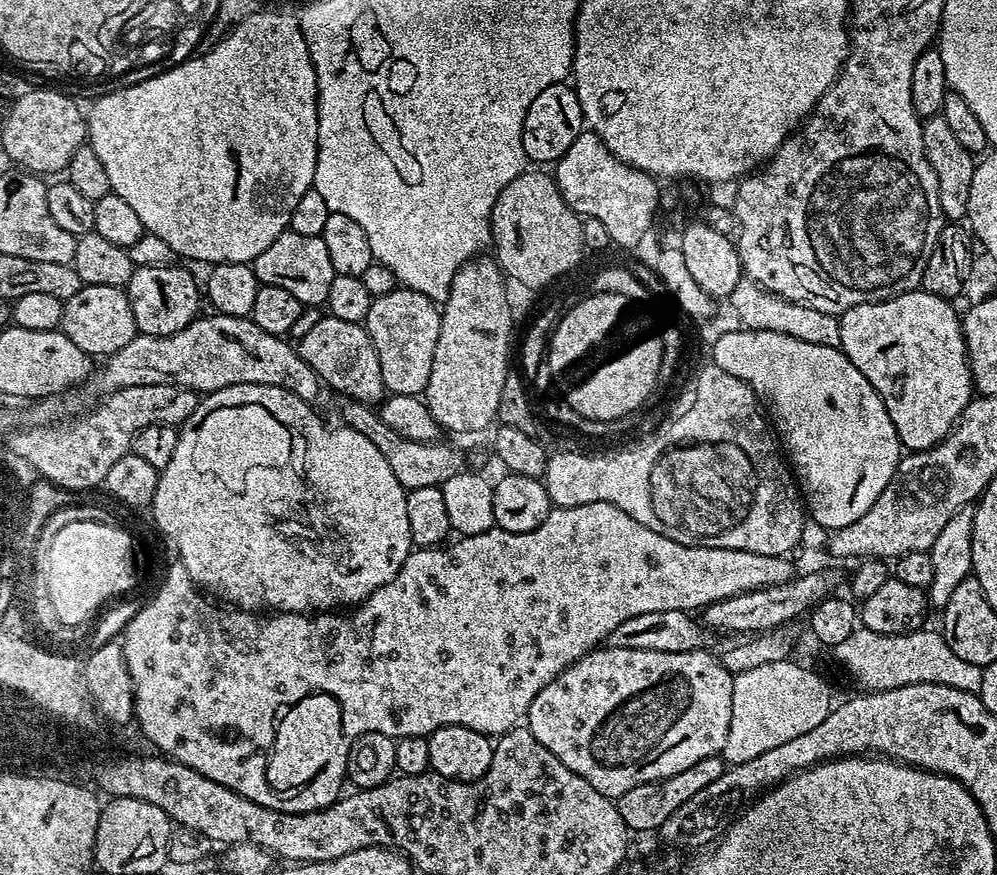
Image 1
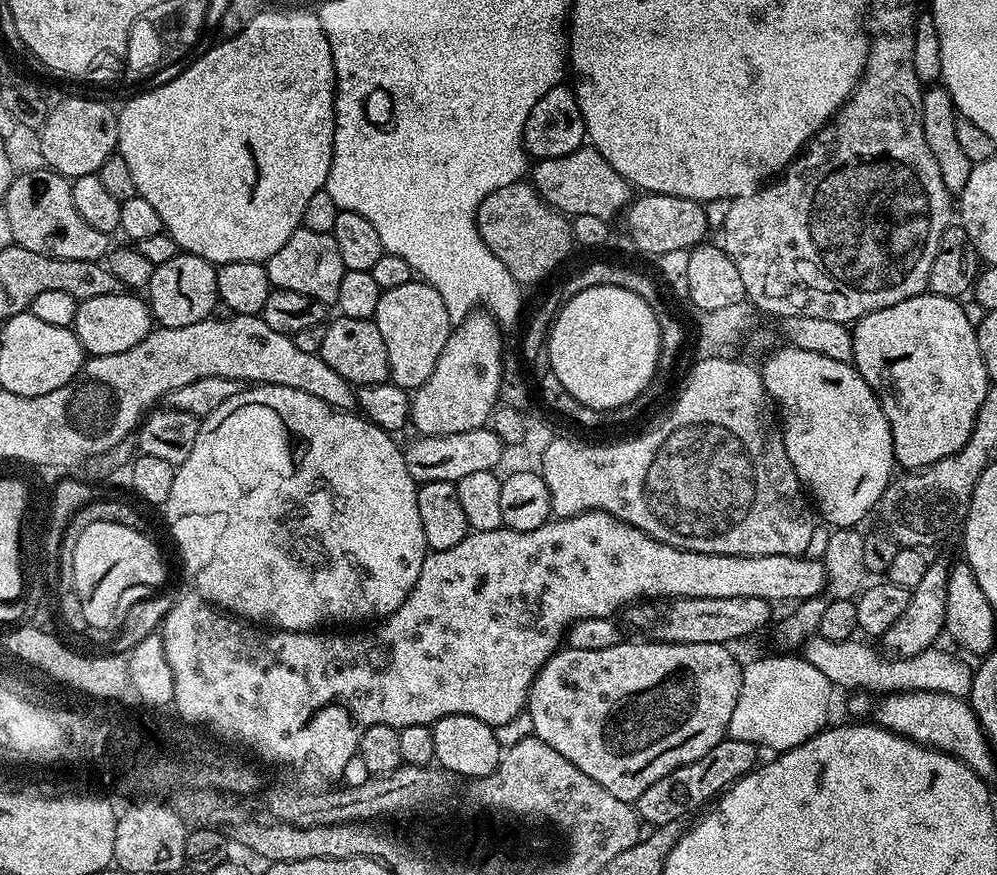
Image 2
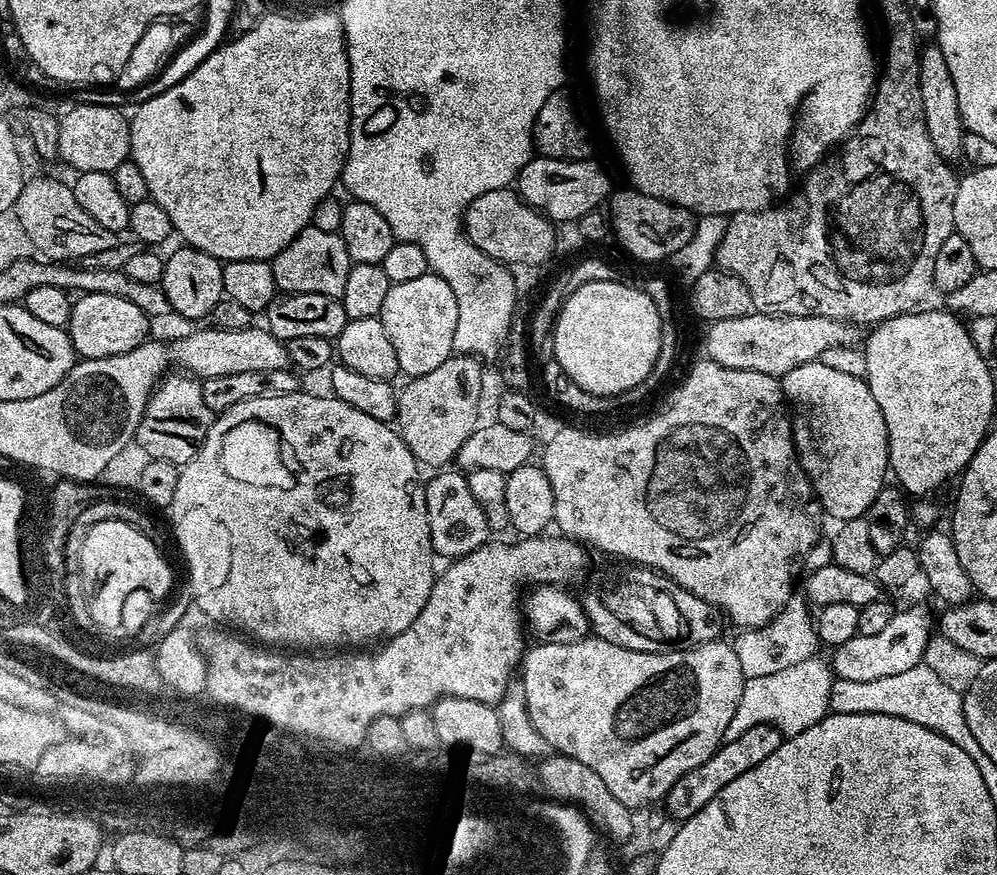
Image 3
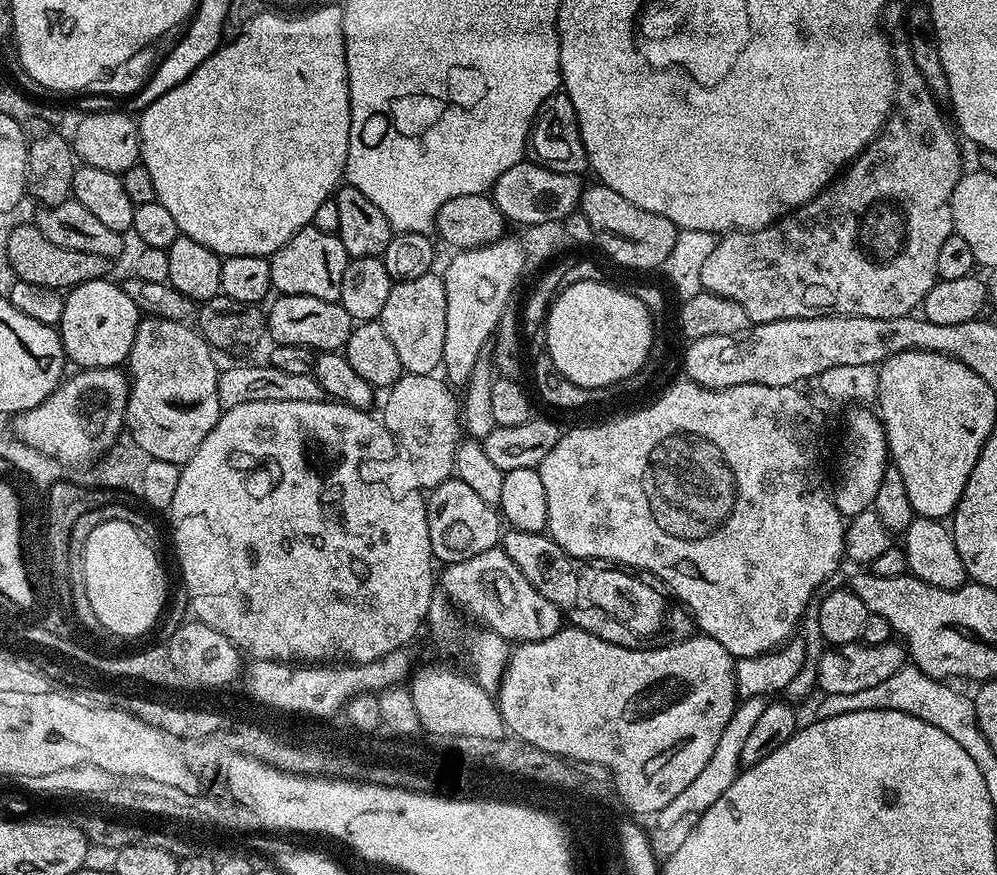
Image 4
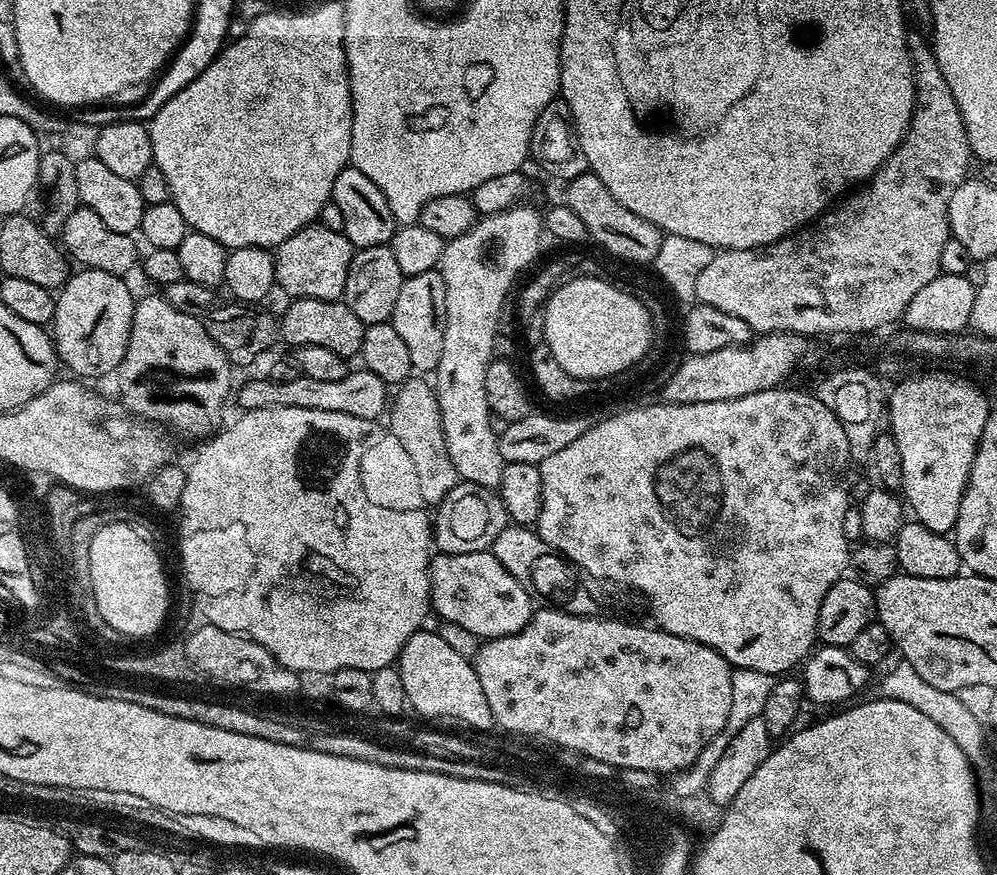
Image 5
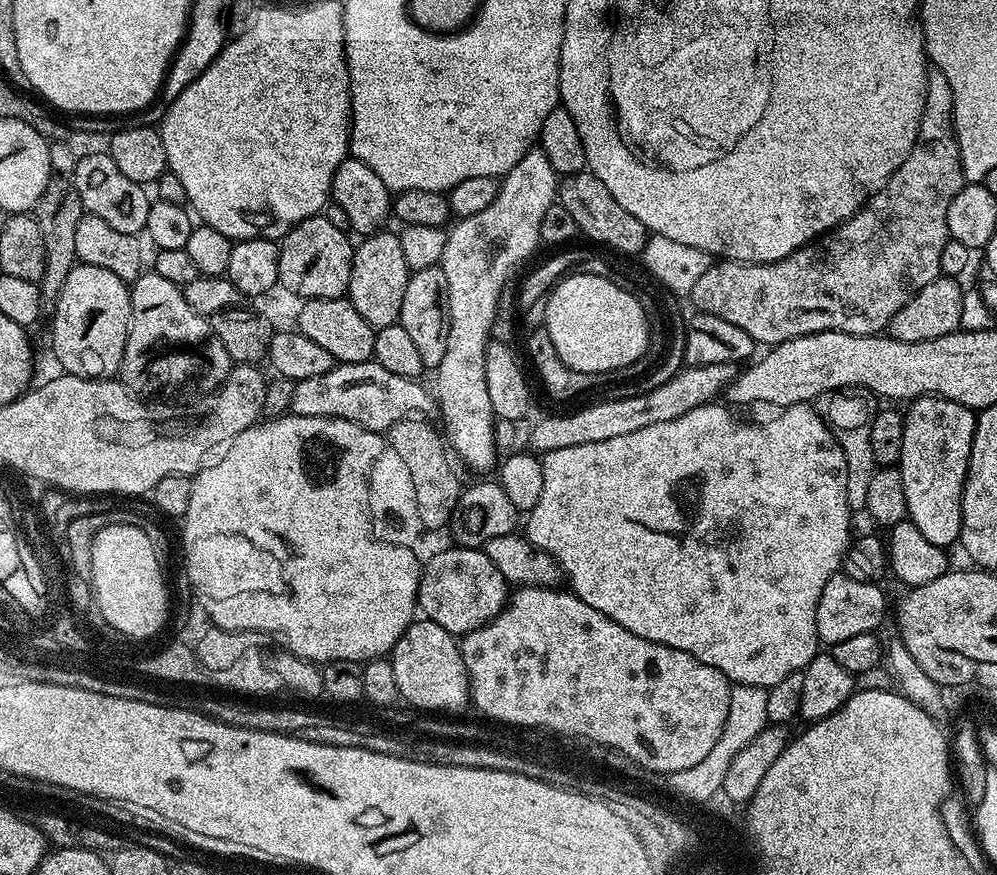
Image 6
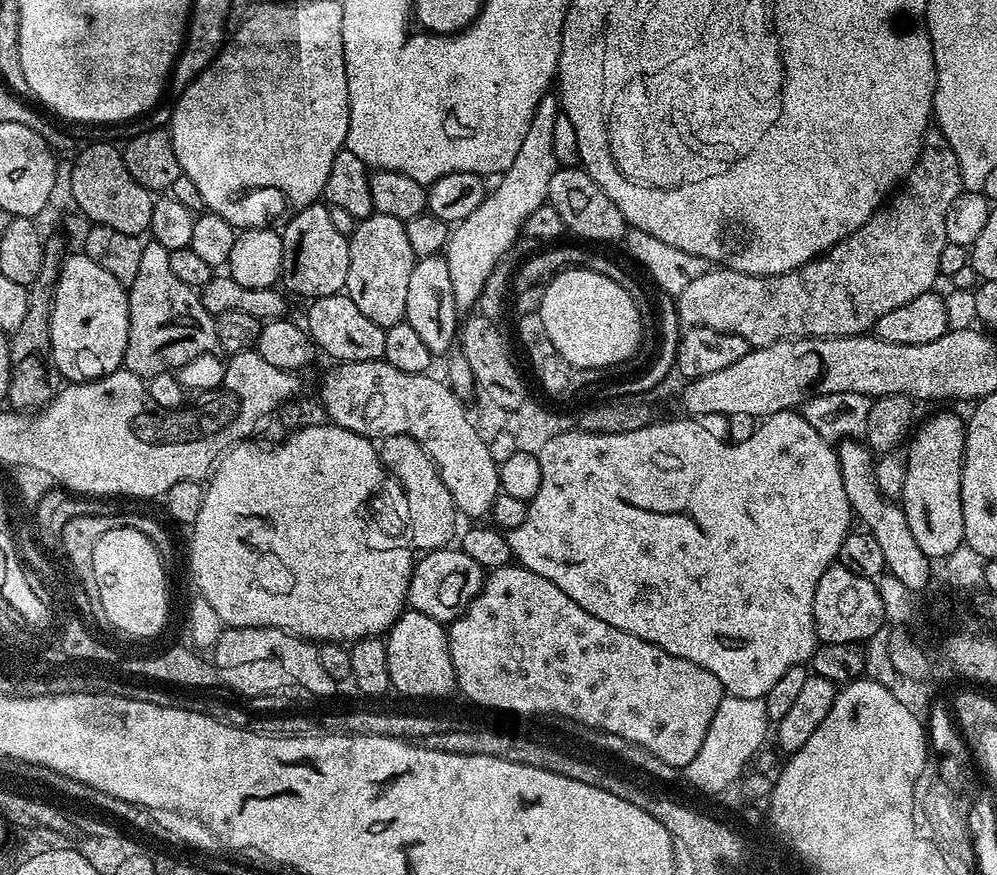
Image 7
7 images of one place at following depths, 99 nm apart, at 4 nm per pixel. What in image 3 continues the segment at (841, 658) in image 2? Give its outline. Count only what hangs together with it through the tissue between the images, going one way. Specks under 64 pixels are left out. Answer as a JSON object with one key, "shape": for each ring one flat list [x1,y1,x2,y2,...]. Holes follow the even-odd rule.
{"shape":[[794,594,786,606,774,619,762,628,745,629,732,645,741,663,745,679,778,674,787,667,796,666,799,662,813,659,821,649,820,637,814,627,814,618,808,612,807,599,800,594]]}

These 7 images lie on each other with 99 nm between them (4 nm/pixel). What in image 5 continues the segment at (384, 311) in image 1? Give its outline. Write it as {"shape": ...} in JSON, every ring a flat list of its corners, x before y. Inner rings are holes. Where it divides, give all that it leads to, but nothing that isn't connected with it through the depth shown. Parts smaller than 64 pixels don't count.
{"shape":[[439,270,426,274,409,276,404,281,402,290,398,290,398,303,390,323,410,349,410,362,413,369,420,374,435,373,438,358,442,358,442,338,446,322,446,282,442,282]]}

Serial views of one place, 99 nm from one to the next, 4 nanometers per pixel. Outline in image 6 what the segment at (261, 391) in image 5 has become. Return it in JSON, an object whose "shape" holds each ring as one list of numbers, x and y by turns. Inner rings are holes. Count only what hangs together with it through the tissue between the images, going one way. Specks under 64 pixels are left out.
{"shape":[[375,359,353,364,337,363,326,374,295,381,292,406,293,416,322,418,333,416,346,422,361,424,366,430,387,433,398,420,409,419,413,414,428,414,433,411,434,396,420,385,419,379,393,374,386,366,377,364]]}

